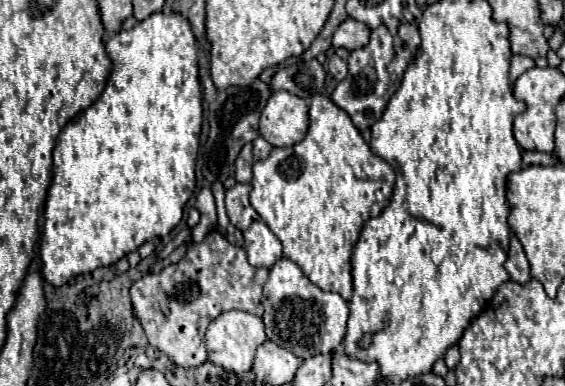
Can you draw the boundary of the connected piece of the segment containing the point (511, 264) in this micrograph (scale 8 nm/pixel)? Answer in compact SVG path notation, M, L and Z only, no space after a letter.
M516 236L510 238L510 250L508 250L508 260L504 262L504 268L510 274L510 280L512 282L526 284L530 280L528 258L524 254L524 248L522 248L520 240L516 240Z

